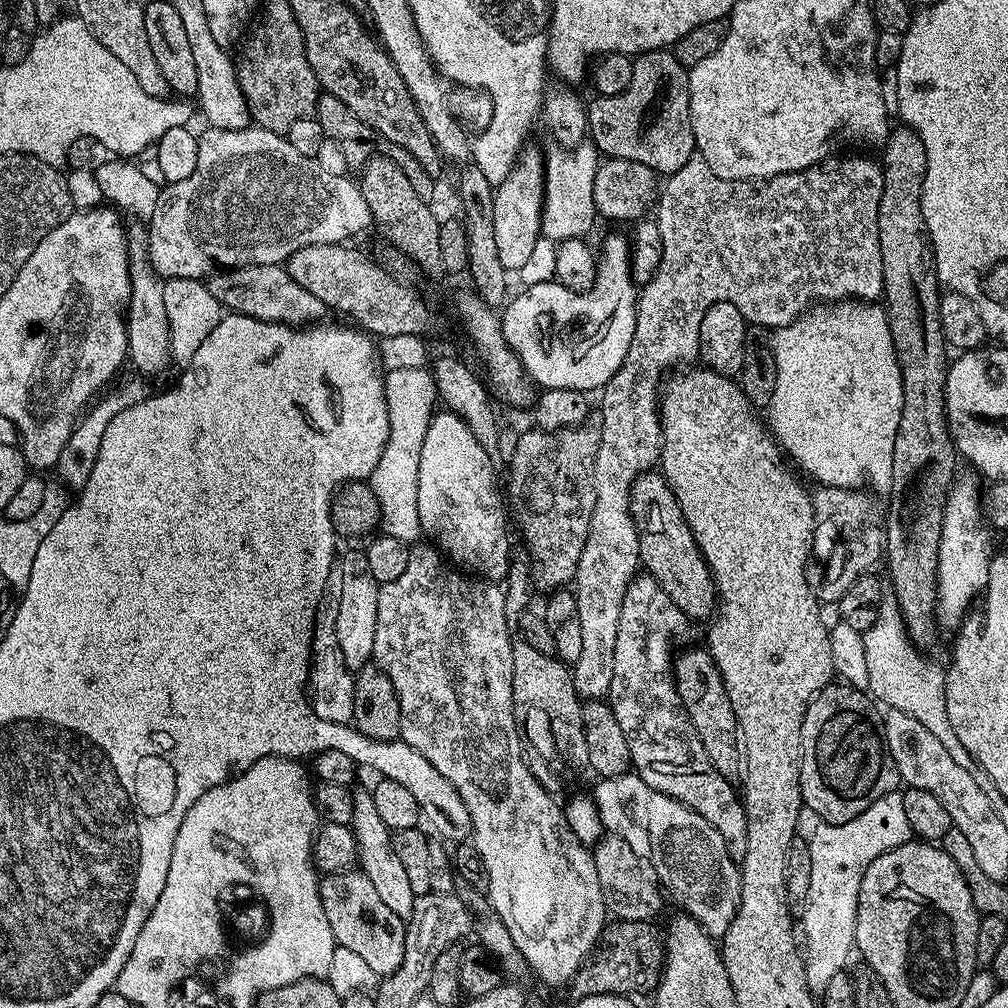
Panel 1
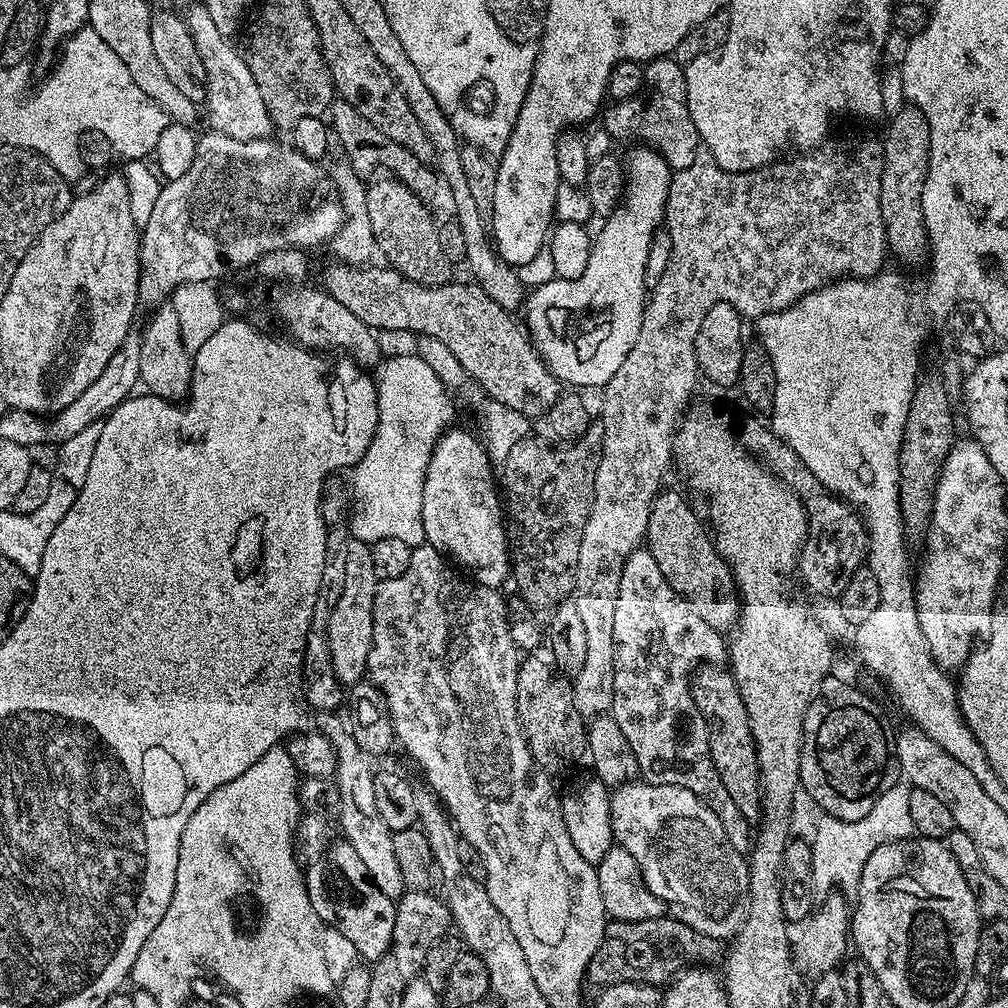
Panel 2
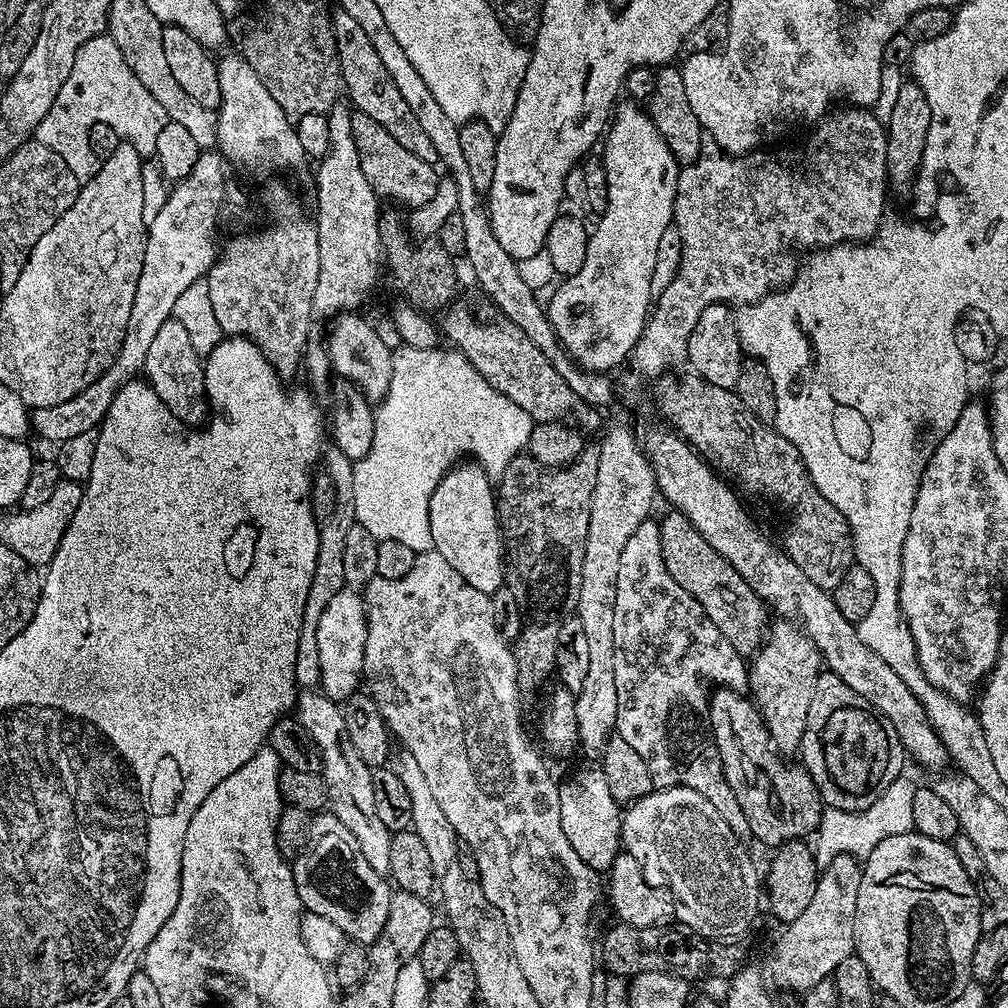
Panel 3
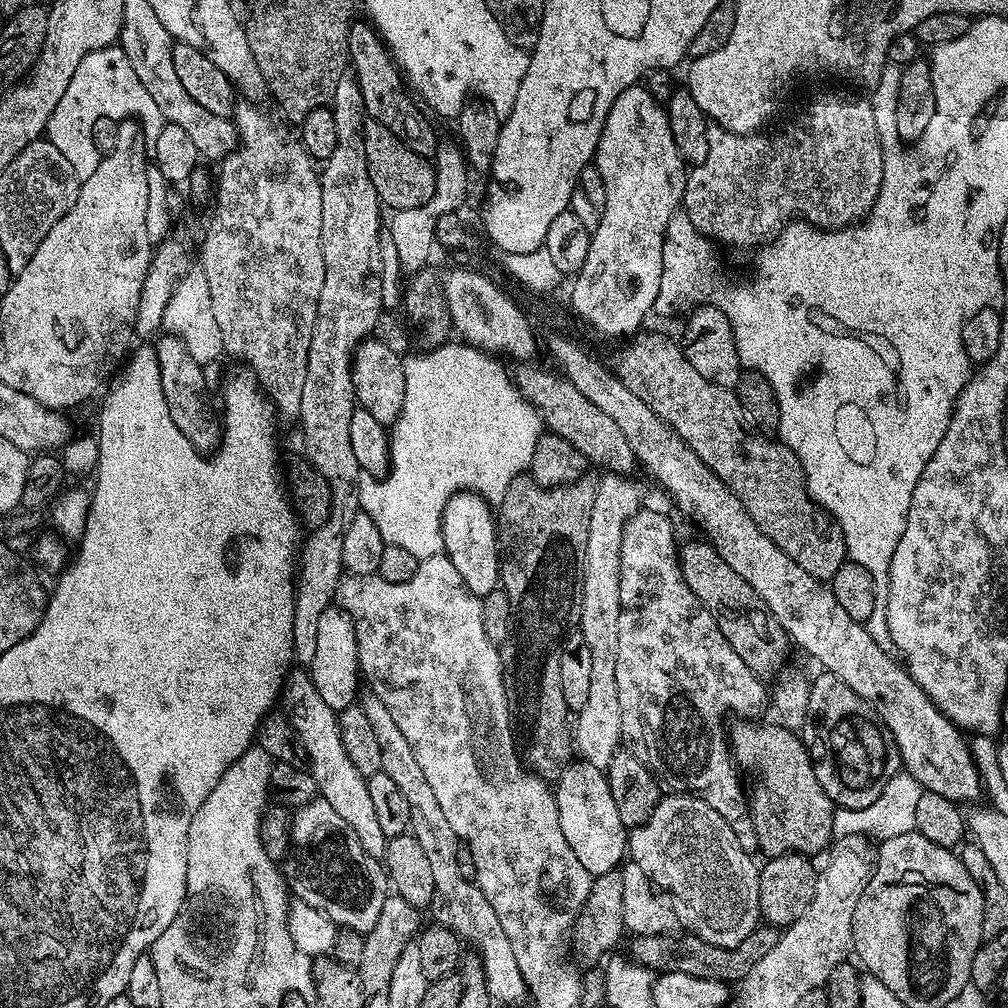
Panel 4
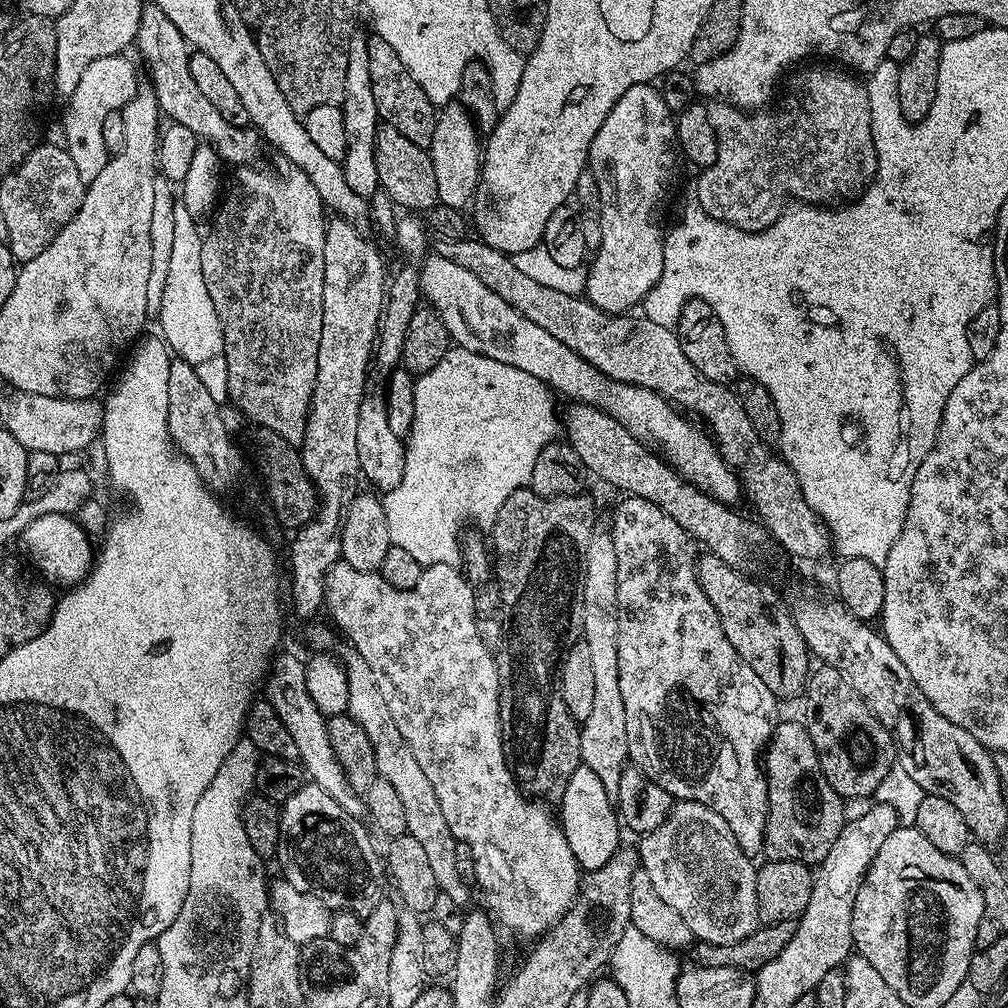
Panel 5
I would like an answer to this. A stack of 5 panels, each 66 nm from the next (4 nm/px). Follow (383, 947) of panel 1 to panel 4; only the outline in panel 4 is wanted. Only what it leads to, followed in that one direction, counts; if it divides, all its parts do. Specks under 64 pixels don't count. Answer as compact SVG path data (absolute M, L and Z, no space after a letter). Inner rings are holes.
M317 798L291 813L291 843L286 864L292 867L286 872L291 895L306 902L306 906L314 906L314 910L322 910L326 918L334 921L337 929L350 928L366 934L374 926L374 922L378 922L378 914L382 914L382 906L390 895L388 874L377 857L362 850L358 834L354 834L349 823L335 812L330 802Z

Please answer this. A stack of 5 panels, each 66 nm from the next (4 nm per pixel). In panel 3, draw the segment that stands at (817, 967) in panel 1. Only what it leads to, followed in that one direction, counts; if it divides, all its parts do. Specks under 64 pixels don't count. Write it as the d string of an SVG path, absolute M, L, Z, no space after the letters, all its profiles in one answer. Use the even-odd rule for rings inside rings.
M901 774L890 786L886 786L886 794L861 812L843 812L837 808L825 807L820 815L820 827L814 836L814 851L817 865L823 866L836 856L867 857L868 853L882 842L882 838L890 838L894 834L906 834L914 829L914 794L917 785L907 780L907 775Z

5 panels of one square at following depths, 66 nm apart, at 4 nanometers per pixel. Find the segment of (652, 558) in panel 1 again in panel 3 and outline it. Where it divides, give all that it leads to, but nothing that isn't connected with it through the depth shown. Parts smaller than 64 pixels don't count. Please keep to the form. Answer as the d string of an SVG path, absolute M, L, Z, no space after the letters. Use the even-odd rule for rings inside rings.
M669 511L665 520L659 521L660 537L662 538L662 558L666 562L666 570L670 570L670 578L682 586L698 601L702 610L722 630L726 639L736 647L741 656L748 658L759 649L766 639L766 633L770 627L769 609L766 607L760 595L749 586L746 578L694 530L690 518L686 518L681 512Z

